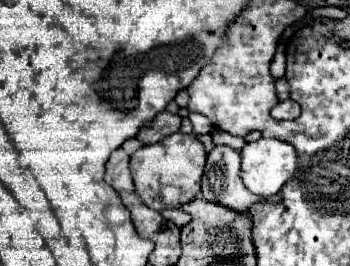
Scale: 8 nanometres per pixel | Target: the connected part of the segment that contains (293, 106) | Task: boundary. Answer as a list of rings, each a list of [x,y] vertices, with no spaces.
[[[293,100],[279,102],[279,104],[273,106],[273,110],[271,110],[271,116],[273,116],[275,120],[295,120],[299,114],[301,114],[301,108],[299,108],[299,104],[293,102]]]

